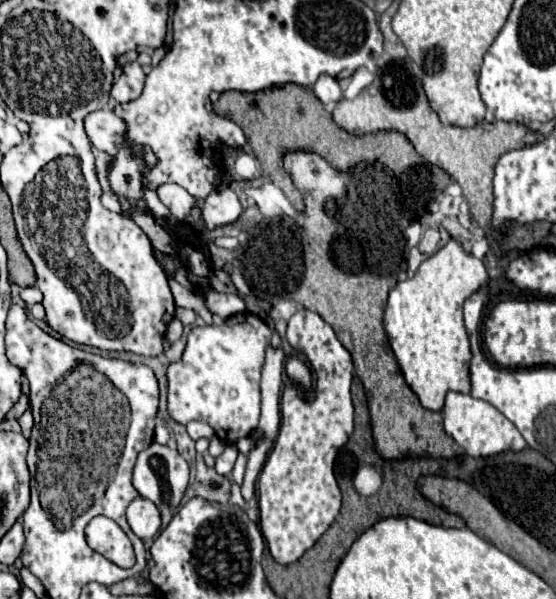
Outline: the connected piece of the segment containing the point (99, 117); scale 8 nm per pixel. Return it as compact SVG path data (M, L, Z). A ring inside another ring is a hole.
M98 109L88 113L84 119L84 129L90 143L96 149L106 151L108 155L116 155L118 147L126 141L124 139L126 125L110 109Z

